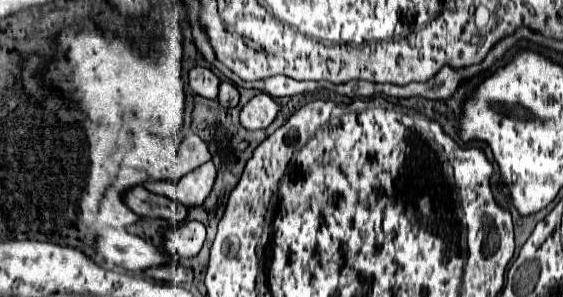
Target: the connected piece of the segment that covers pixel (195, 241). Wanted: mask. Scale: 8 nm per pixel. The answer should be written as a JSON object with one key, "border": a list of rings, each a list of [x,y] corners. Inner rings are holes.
{"border":[[[185,221],[179,227],[165,231],[165,251],[179,257],[195,257],[205,243],[205,225]]]}

